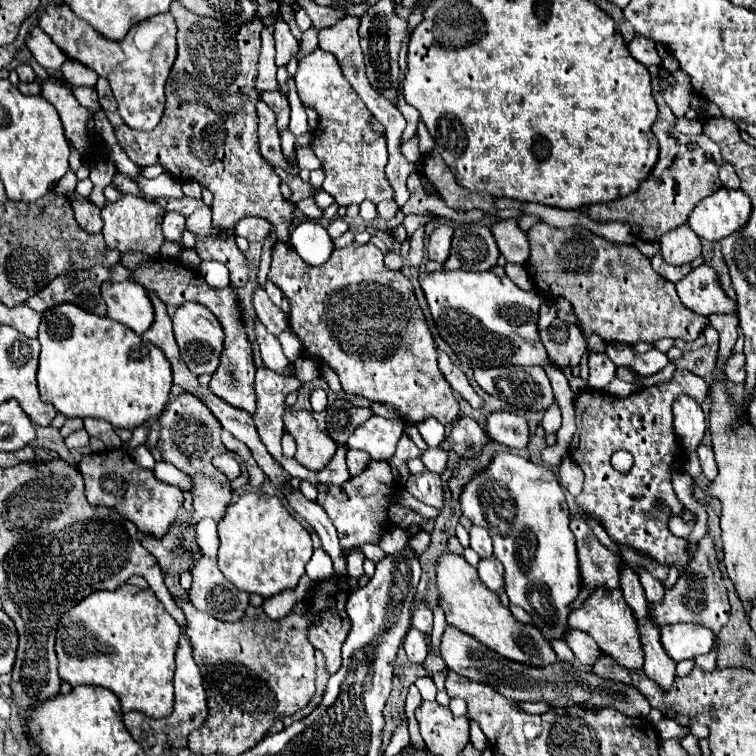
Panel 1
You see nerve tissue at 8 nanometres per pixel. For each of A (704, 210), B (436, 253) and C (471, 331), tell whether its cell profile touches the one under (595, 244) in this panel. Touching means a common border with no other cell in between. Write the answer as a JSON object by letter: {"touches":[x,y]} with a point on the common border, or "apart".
{"A":"apart","B":"apart","C":{"touches":[540,292]}}

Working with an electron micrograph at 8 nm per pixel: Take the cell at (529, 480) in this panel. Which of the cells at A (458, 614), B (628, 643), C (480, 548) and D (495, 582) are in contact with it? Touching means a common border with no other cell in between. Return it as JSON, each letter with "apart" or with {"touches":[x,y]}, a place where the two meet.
{"A":{"touches":[541,632]},"B":{"touches":[567,619]},"C":{"touches":[488,534]},"D":{"touches":[502,568]}}

